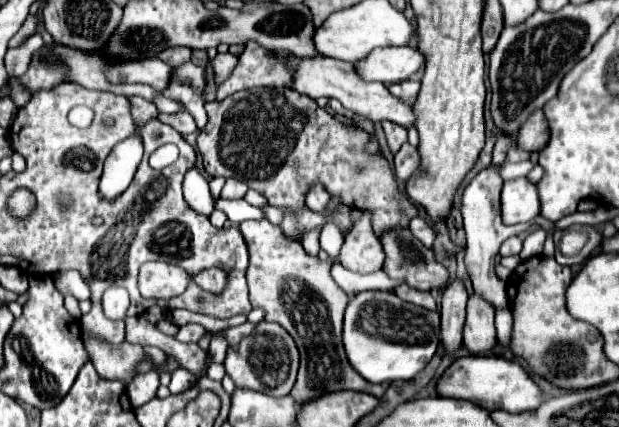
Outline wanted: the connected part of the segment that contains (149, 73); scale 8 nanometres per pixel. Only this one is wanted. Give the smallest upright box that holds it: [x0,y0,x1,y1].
[106,58,174,92]

